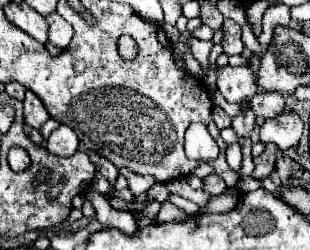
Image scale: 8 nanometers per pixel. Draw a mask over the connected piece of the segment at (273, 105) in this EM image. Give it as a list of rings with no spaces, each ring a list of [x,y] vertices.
[[[258,92],[250,100],[252,110],[262,118],[274,118],[284,110],[284,98],[278,92]]]

